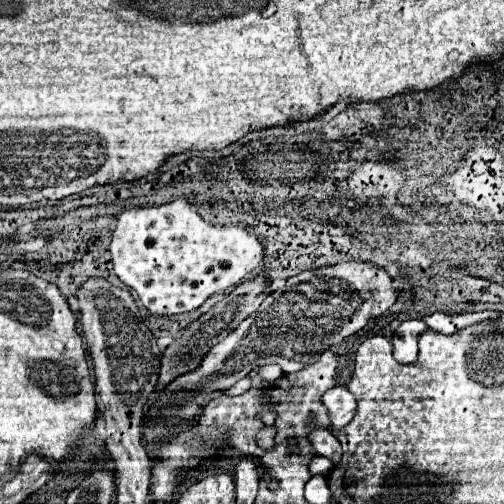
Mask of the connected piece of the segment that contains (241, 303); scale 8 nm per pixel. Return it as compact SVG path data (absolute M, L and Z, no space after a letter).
M260 274L258 278L254 280L246 280L242 286L236 286L230 294L226 294L210 312L206 312L204 316L200 316L198 320L194 320L180 338L176 338L162 354L160 358L160 372L158 372L158 384L156 384L156 390L160 388L166 388L170 382L174 382L178 376L182 374L188 374L192 370L196 370L202 362L202 358L208 354L208 350L224 340L232 330L236 330L236 326L246 318L250 316L252 312L258 310L258 306L262 304L262 300L268 296L268 282L264 280L264 274Z

